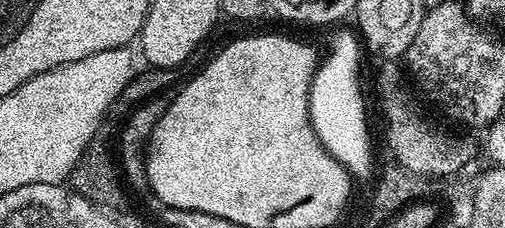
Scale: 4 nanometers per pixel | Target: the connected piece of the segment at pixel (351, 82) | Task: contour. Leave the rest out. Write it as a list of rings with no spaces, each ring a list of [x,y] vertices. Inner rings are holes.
[[[335,27],[326,42],[328,54],[319,61],[308,93],[308,117],[325,150],[330,149],[330,136],[372,136],[366,120],[364,98],[360,88],[360,62],[363,43],[355,29]]]

